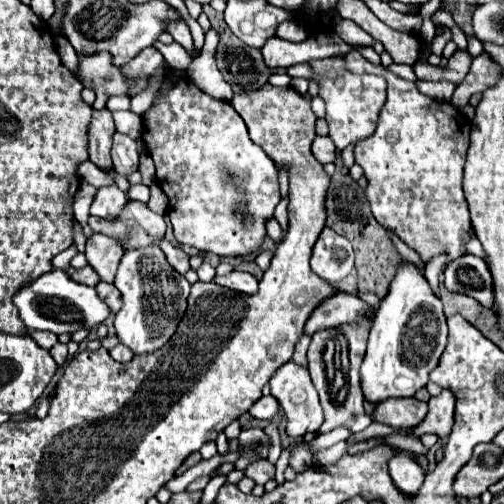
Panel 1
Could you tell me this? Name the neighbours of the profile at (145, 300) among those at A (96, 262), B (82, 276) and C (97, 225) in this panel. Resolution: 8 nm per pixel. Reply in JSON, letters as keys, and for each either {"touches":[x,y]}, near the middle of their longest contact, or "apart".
{"A":{"touches":[118,267]},"B":"apart","C":{"touches":[142,247]}}

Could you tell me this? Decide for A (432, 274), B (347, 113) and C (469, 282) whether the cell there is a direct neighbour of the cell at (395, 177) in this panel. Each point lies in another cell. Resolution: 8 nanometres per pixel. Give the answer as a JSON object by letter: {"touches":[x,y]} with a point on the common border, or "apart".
{"A":{"touches":[438,255]},"B":{"touches":[385,94]},"C":{"touches":[457,258]}}

